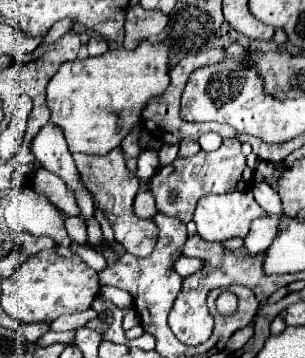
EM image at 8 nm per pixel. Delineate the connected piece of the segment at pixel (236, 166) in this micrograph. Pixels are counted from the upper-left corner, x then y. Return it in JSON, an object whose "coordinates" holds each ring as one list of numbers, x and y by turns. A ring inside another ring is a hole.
{"coordinates":[[227,138,225,146,221,146,215,152,199,152,197,156,177,158,173,164,159,168,159,172,155,176,151,176,145,182,145,186,155,196,157,210,161,214,175,216,175,218,179,218,181,222,187,224,187,222,193,220,193,210,197,206,197,200,201,200,207,194,225,194,225,192,237,190,243,184,245,168,247,168,247,164,245,164,245,156,241,152,241,142],[169,188,179,192,179,198,177,198,175,204,171,204,167,200]]}

